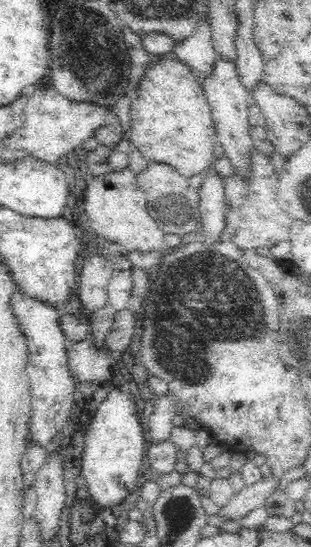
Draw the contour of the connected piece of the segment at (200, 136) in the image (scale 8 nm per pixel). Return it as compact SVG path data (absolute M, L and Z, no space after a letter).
M180 59L152 61L146 69L131 107L131 145L149 162L171 165L188 179L215 161L212 153L217 135L210 106L199 81Z

